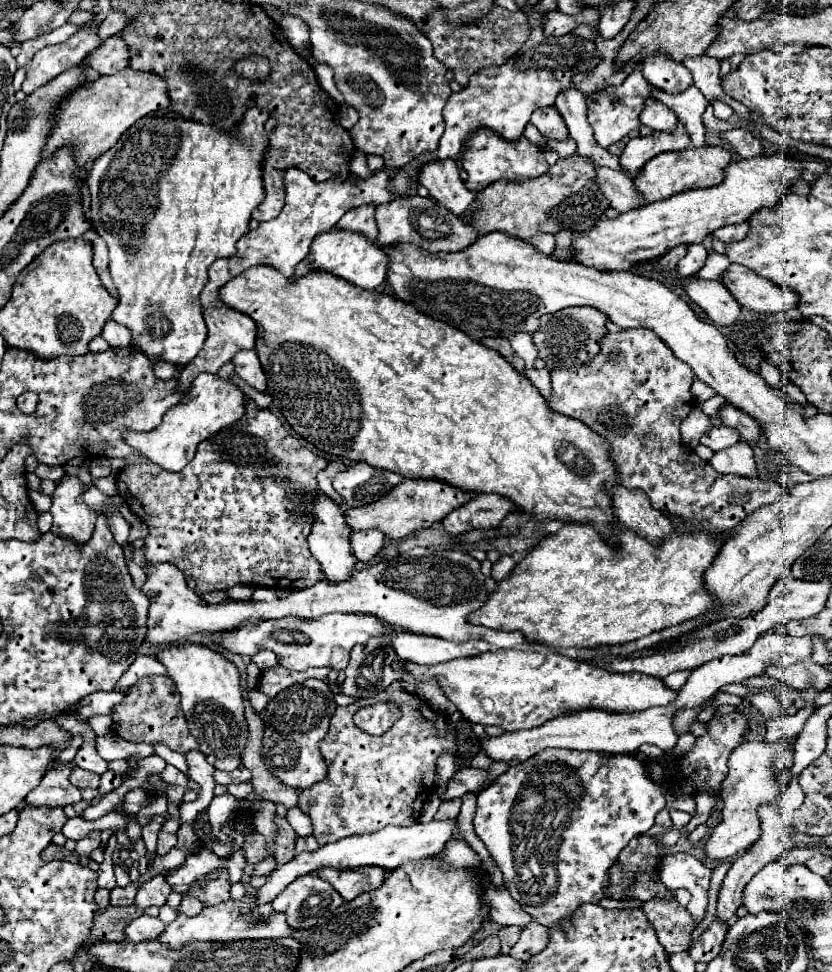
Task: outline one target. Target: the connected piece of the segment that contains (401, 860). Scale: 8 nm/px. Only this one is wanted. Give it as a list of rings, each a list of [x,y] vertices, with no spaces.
[[[458,818],[454,820],[432,820],[428,824],[412,824],[408,828],[396,828],[396,826],[386,826],[374,834],[364,834],[364,836],[348,836],[342,838],[340,842],[332,842],[326,846],[320,846],[316,852],[302,852],[296,854],[294,860],[278,866],[268,878],[266,884],[256,892],[254,900],[256,904],[268,904],[272,902],[290,882],[294,882],[296,878],[310,874],[318,868],[340,868],[340,870],[354,870],[360,866],[380,866],[384,870],[396,870],[398,866],[412,862],[412,860],[420,860],[420,858],[428,858],[438,854],[440,848],[444,848],[444,842],[448,838],[452,838],[456,834],[456,824]]]

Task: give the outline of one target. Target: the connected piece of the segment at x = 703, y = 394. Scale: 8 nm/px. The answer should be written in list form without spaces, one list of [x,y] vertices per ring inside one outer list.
[[[694,378],[694,382],[692,382],[692,394],[694,394],[696,402],[704,402],[704,400],[716,396],[716,392],[712,388],[708,388],[708,384],[700,382],[698,378]]]

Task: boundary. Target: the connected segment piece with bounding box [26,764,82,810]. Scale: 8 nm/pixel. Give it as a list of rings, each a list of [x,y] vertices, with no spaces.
[[[66,764],[56,766],[54,770],[50,770],[48,774],[44,774],[44,778],[40,780],[40,784],[28,792],[26,796],[26,804],[28,806],[44,806],[44,808],[64,808],[70,804],[76,804],[82,800],[82,794],[78,788],[74,788],[68,780],[70,776],[70,768]]]

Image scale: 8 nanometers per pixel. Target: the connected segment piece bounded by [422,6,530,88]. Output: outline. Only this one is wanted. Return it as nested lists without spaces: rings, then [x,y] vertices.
[[[496,6],[488,16],[484,16],[480,22],[472,26],[450,26],[444,18],[444,10],[434,10],[428,16],[428,22],[422,24],[424,34],[432,42],[436,58],[454,74],[454,80],[464,88],[468,86],[468,80],[474,72],[490,66],[502,66],[508,62],[510,56],[514,56],[522,44],[530,36],[530,22],[528,18],[518,12],[508,12],[502,6]]]

